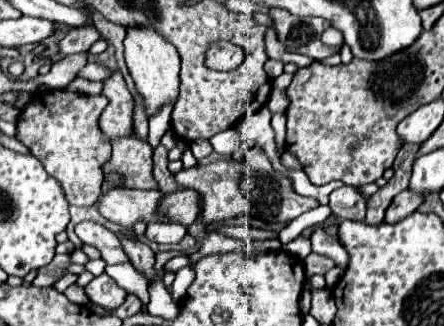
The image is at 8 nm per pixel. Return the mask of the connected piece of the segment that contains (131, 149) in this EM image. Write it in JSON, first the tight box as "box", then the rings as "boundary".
{"box":[105,138,157,188],"boundary":[[[113,138],[113,156],[105,174],[109,170],[119,170],[125,176],[129,188],[157,188],[151,174],[153,146],[135,138]]]}

